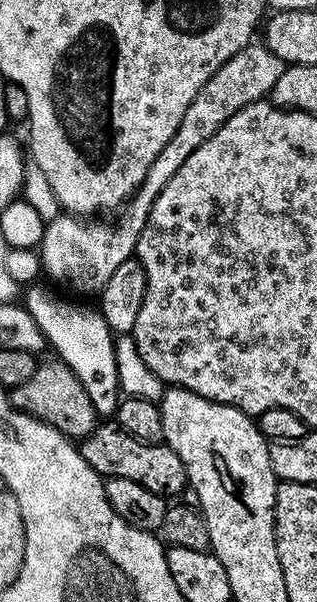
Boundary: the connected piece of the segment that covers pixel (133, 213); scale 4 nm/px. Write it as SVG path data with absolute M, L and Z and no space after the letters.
M260 41L247 43L241 51L234 53L234 57L230 57L230 61L226 61L226 65L222 65L218 73L214 73L210 81L206 81L206 85L202 85L198 97L190 101L174 137L170 137L170 141L166 141L166 149L162 149L162 153L154 157L144 184L115 216L116 223L99 223L99 218L81 217L71 213L61 213L56 218L47 220L38 248L43 274L48 274L58 286L65 287L68 291L92 296L99 293L106 281L114 277L118 265L133 258L136 242L146 225L152 202L158 193L162 193L166 181L170 181L170 177L178 173L182 161L186 161L186 157L190 157L190 153L194 153L194 149L198 149L202 141L210 141L210 137L214 137L214 133L218 133L221 125L230 121L230 117L234 117L238 109L271 96L285 66L282 57L270 53L270 49Z

